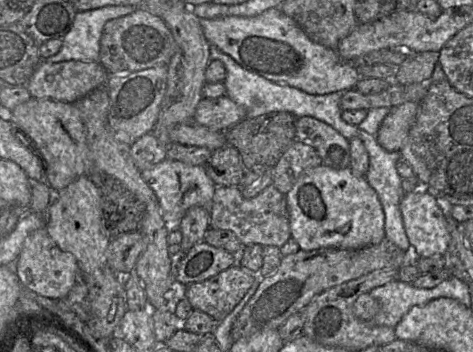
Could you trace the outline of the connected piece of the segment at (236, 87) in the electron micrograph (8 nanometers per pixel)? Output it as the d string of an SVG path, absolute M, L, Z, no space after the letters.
M214 45L210 46L210 57L211 60L219 60L224 64L226 69L226 77L223 81L226 88L225 95L245 108L247 118L254 118L270 112L280 111L289 112L296 118L310 116L327 123L350 141L353 137L357 136L358 129L376 136L382 121L391 109L388 107L371 108L368 110L366 118L360 124L352 125L345 122L342 118L343 110L340 107L340 100L344 92L311 95L286 84L272 82L243 68L232 57Z

